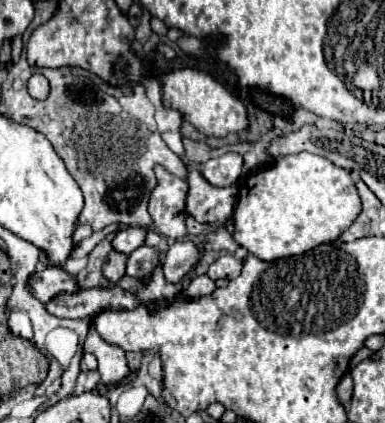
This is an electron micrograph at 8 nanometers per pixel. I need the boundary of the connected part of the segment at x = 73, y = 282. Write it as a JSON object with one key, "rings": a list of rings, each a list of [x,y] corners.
{"rings":[[[51,266],[43,272],[37,272],[31,280],[29,280],[29,288],[33,292],[35,298],[39,298],[43,304],[47,304],[47,300],[53,300],[59,294],[71,294],[71,292],[79,292],[79,284],[77,278],[63,272],[57,266]]]}

